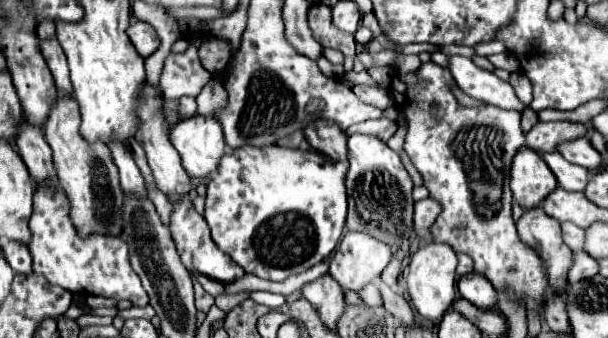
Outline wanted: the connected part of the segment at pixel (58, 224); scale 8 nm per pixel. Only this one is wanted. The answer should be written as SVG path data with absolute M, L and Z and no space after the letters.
M44 184L34 192L34 212L30 218L32 240L28 244L34 272L42 274L50 284L62 286L74 294L94 294L116 300L130 300L134 306L146 306L148 296L140 276L132 270L126 242L114 236L90 236L82 240L68 218L68 200L54 184Z

